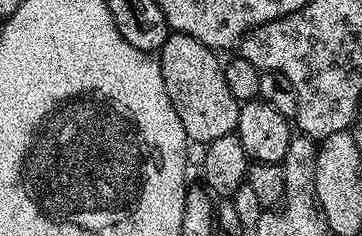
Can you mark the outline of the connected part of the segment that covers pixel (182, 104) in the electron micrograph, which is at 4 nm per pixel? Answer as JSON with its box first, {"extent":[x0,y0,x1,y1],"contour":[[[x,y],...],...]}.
{"extent":[160,32,240,143],"contour":[[[171,32],[160,50],[160,64],[164,75],[164,87],[168,91],[168,99],[172,99],[172,107],[176,107],[176,115],[180,115],[180,123],[191,142],[209,143],[212,139],[220,139],[220,135],[235,132],[238,127],[240,102],[234,98],[232,91],[228,91],[228,83],[224,83],[223,62],[218,61],[218,57],[219,54],[215,50],[209,49],[204,43],[176,32]]]}

